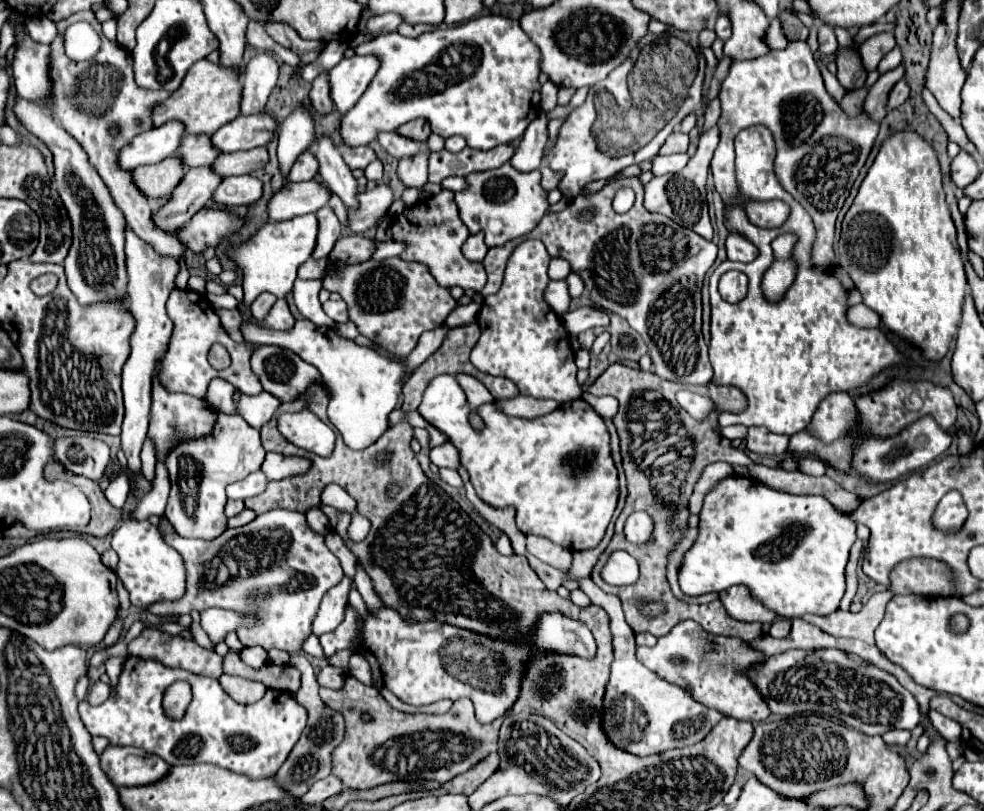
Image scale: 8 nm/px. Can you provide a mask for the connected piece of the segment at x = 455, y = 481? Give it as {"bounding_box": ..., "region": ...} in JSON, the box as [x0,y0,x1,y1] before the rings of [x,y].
{"bounding_box":[439,468,463,487],"region":[[[439,468],[439,476],[449,485],[453,485],[453,487],[463,487],[463,481],[461,481],[461,477],[459,477],[459,473],[456,470]]]}

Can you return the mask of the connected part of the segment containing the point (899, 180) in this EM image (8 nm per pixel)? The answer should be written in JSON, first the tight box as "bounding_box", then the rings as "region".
{"bounding_box":[837,131,967,361],"region":[[[903,131],[891,135],[883,143],[843,219],[841,239],[837,245],[839,265],[853,279],[855,287],[863,295],[863,303],[881,317],[881,323],[889,331],[921,349],[925,359],[941,361],[947,355],[961,321],[961,307],[967,297],[967,277],[957,243],[957,231],[945,203],[939,161],[925,139],[917,133]]]}

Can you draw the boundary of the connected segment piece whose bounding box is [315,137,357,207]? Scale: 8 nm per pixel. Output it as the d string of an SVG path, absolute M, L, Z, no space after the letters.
M321 137L315 157L319 161L319 173L327 181L329 189L337 193L347 207L355 207L355 195L357 195L357 179L347 169L339 149L331 143L329 137Z

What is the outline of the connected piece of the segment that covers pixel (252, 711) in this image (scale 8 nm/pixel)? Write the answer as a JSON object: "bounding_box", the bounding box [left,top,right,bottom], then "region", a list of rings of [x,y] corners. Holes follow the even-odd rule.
{"bounding_box":[79,657,307,779],"region":[[[129,657],[125,661],[118,683],[115,685],[115,691],[113,691],[113,695],[109,695],[109,699],[103,705],[93,707],[87,701],[83,701],[83,703],[79,703],[79,715],[81,715],[85,729],[91,735],[107,737],[109,743],[113,743],[113,745],[139,747],[147,753],[159,755],[169,765],[211,763],[211,765],[225,767],[233,773],[247,775],[249,779],[265,779],[265,777],[271,777],[273,773],[277,773],[277,769],[283,765],[283,761],[287,759],[293,745],[299,741],[301,731],[305,729],[305,723],[307,723],[305,709],[301,705],[297,705],[287,691],[267,689],[265,697],[259,699],[257,703],[239,705],[223,691],[223,687],[219,685],[217,679],[197,677],[193,673],[185,673],[183,669],[169,669],[153,659],[145,661],[139,657]],[[183,679],[193,685],[193,701],[189,703],[183,719],[169,719],[161,705],[163,693],[171,683],[183,681]]]}

